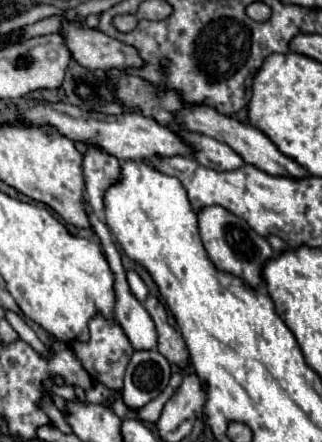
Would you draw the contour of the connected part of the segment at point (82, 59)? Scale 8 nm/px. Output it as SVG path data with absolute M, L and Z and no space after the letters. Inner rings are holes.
M70 25L70 29L62 29L62 33L66 33L66 41L70 45L72 57L86 69L90 71L108 71L108 69L140 69L144 65L140 53L136 47L126 45L118 39L112 39L108 35L104 35L98 29L86 29L84 25Z

